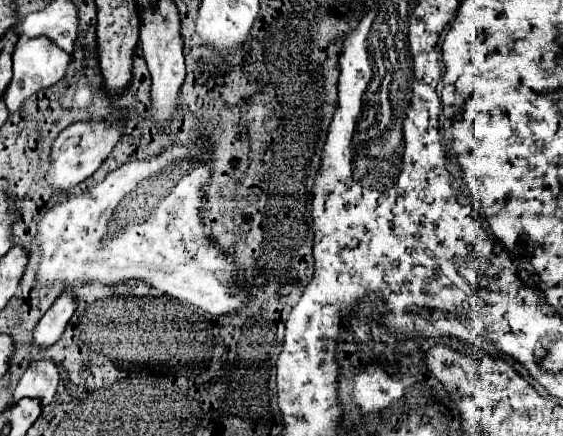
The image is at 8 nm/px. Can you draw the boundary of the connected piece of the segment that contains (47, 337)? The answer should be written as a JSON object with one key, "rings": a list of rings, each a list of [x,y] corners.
{"rings":[[[64,291],[54,301],[54,305],[46,311],[42,321],[36,325],[34,345],[40,345],[40,347],[54,345],[60,339],[60,335],[64,333],[74,311],[76,311],[76,295],[70,291]]]}

